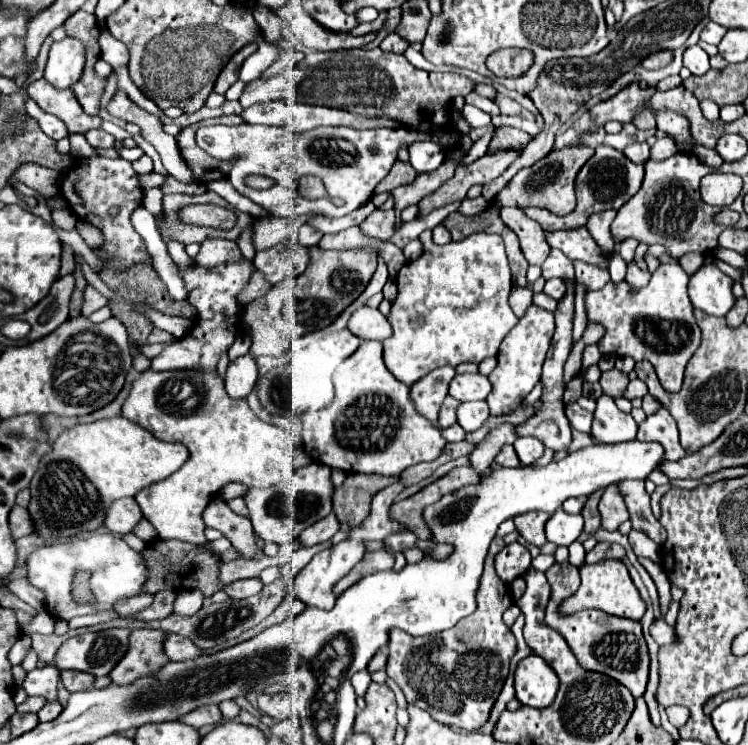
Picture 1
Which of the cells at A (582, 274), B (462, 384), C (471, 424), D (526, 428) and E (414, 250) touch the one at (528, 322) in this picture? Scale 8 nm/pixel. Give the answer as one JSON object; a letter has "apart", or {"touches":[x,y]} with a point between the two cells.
{"A":"apart","B":{"touches":[491,387]},"C":{"touches":[487,406]},"D":{"touches":[549,347]},"E":"apart"}

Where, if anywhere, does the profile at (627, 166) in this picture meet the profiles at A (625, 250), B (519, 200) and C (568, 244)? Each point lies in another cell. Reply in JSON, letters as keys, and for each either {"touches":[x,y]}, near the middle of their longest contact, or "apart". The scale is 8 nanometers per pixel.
{"A":"apart","B":{"touches":[575,193]},"C":{"touches":[565,229]}}

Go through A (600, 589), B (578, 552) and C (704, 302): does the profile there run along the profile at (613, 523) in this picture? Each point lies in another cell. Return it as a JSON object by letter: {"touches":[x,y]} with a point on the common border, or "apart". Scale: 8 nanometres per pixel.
{"A":"apart","B":"apart","C":"apart"}

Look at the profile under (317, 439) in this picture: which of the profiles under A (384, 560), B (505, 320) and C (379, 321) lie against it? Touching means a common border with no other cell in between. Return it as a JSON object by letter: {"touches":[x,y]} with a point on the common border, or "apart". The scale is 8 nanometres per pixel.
{"A":"apart","B":{"touches":[389,370]},"C":{"touches":[372,339]}}

